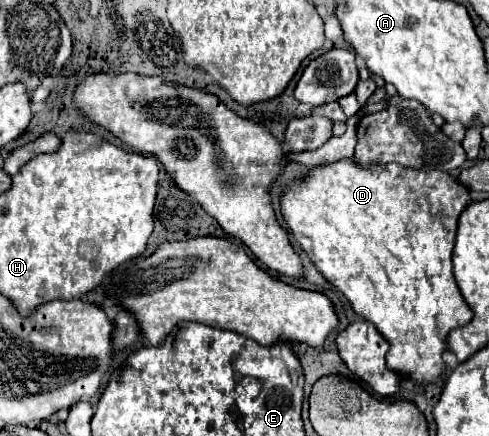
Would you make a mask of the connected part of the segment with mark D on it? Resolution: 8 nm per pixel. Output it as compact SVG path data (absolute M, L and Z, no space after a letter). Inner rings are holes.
M353 158L337 162L337 164L313 168L309 178L305 182L301 182L301 184L289 186L289 190L283 194L283 200L281 200L283 216L285 216L285 222L291 228L291 234L301 244L301 248L309 254L309 258L315 262L317 270L325 276L325 280L329 284L333 284L339 292L343 292L347 296L347 300L351 302L351 308L361 318L373 322L375 328L391 344L389 354L387 354L387 366L391 370L395 370L397 374L403 374L403 378L407 378L411 382L417 382L417 384L431 384L431 382L441 380L443 372L447 370L447 364L443 362L443 352L447 350L449 332L453 328L465 326L473 318L473 310L467 306L467 302L463 300L463 296L461 296L461 292L457 288L457 282L453 278L453 264L451 264L451 252L453 252L455 234L457 234L457 220L461 216L461 210L465 210L465 206L469 206L469 204L471 204L469 190L463 184L459 184L455 178L451 178L447 172L441 172L441 170L427 170L425 172L425 170L405 168L405 166L399 166L399 164L379 164L379 166L359 168Z

